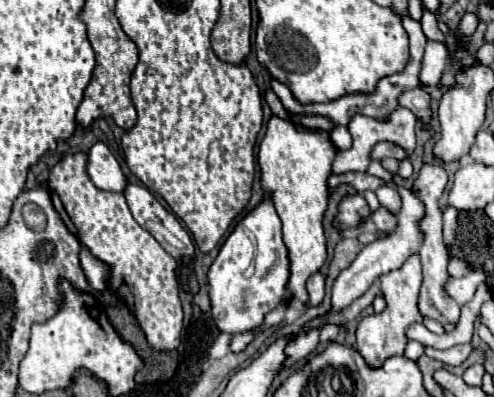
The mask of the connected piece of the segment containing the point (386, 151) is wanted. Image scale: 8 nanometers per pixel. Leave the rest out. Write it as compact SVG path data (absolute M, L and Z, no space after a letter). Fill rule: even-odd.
M376 143L374 149L372 149L372 159L380 161L384 157L394 157L394 159L404 159L406 157L406 151L402 151L402 147L398 145L392 145L392 143Z

